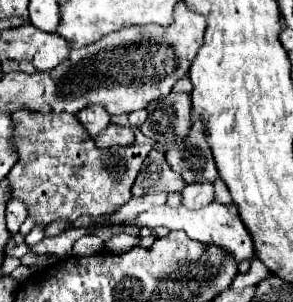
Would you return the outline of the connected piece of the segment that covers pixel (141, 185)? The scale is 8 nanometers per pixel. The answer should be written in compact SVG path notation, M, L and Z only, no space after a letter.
M152 149L144 159L144 167L132 185L132 195L148 195L148 193L180 193L186 187L182 175L174 173L164 159L162 151Z

